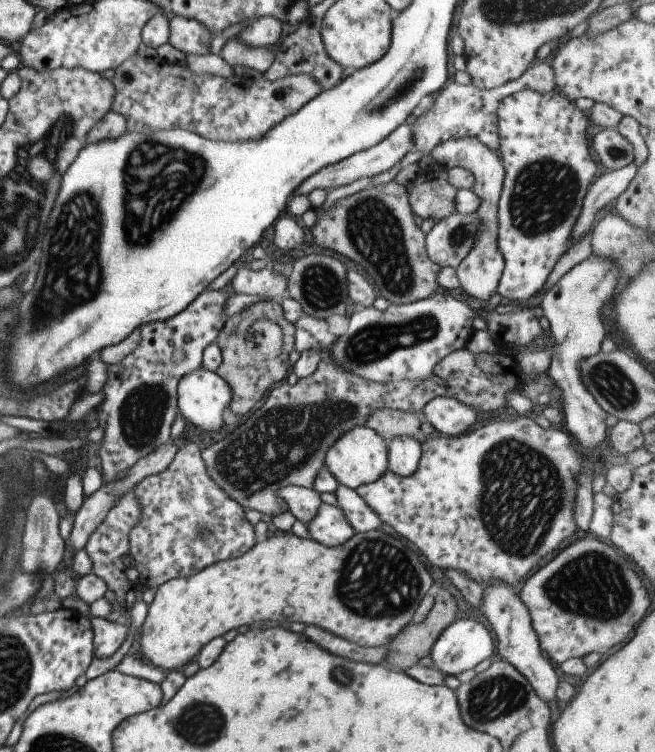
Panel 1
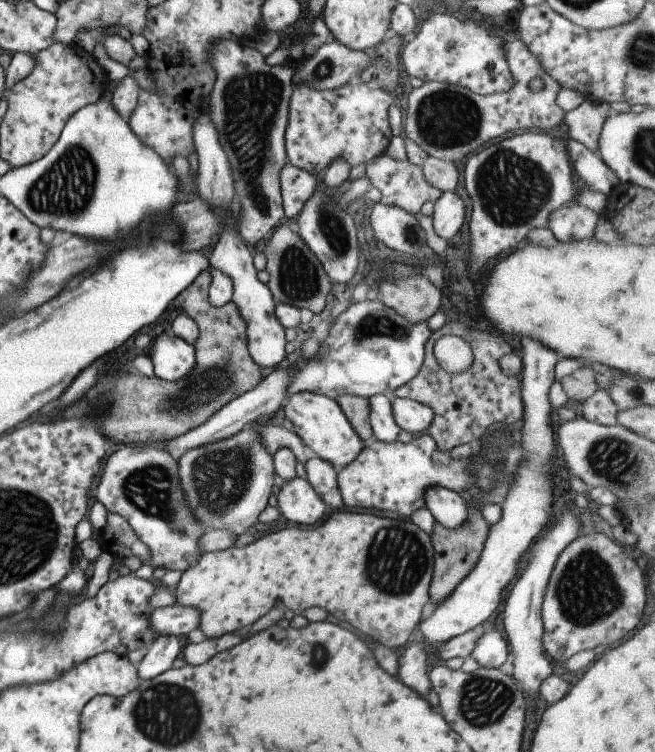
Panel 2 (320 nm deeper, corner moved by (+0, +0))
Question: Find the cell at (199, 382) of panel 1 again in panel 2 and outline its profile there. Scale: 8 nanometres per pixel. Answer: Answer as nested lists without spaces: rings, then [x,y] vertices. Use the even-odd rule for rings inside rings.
[[[164,332],[154,338],[147,353],[154,375],[167,382],[187,375],[195,364],[193,345]]]

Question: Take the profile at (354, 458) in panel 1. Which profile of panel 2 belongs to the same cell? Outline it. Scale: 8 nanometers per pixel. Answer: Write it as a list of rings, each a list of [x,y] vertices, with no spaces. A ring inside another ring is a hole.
[[[307,391],[290,394],[283,402],[279,414],[291,422],[293,432],[299,440],[335,470],[348,465],[348,462],[363,448],[362,440],[359,440],[358,434],[353,432],[338,404],[328,396]]]

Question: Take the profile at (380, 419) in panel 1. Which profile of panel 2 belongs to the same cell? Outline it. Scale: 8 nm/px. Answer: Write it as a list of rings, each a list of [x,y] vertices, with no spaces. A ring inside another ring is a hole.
[[[339,395],[335,402],[341,409],[341,412],[345,415],[347,422],[351,425],[353,432],[358,434],[359,440],[362,440],[363,444],[367,440],[371,440],[372,430],[368,421],[368,402],[366,398],[346,395]]]

